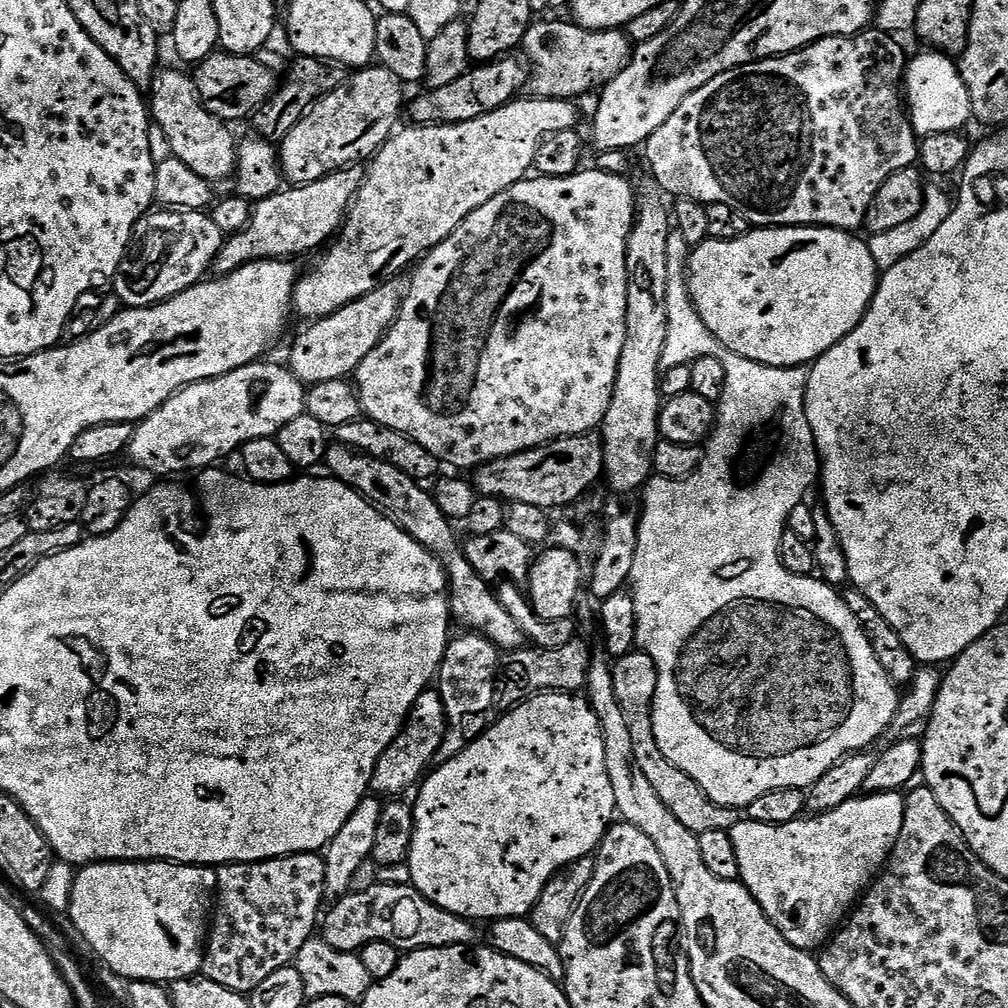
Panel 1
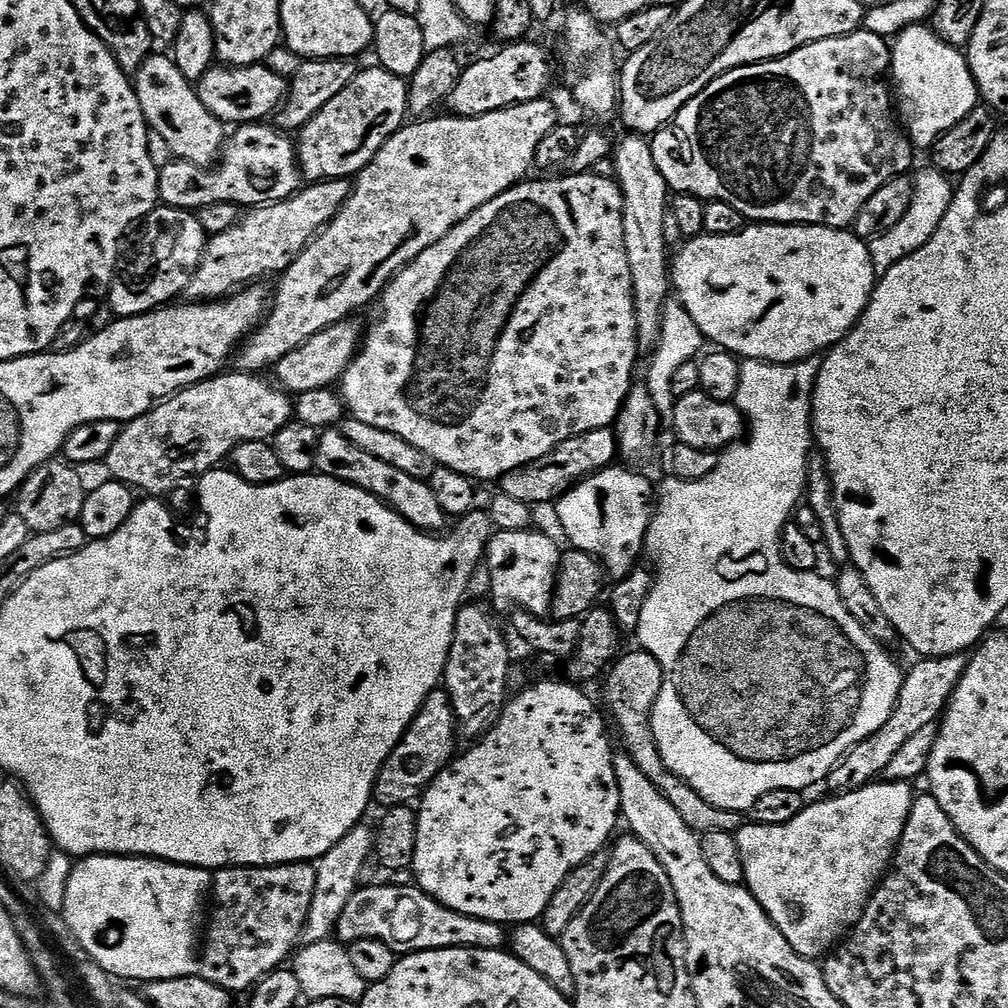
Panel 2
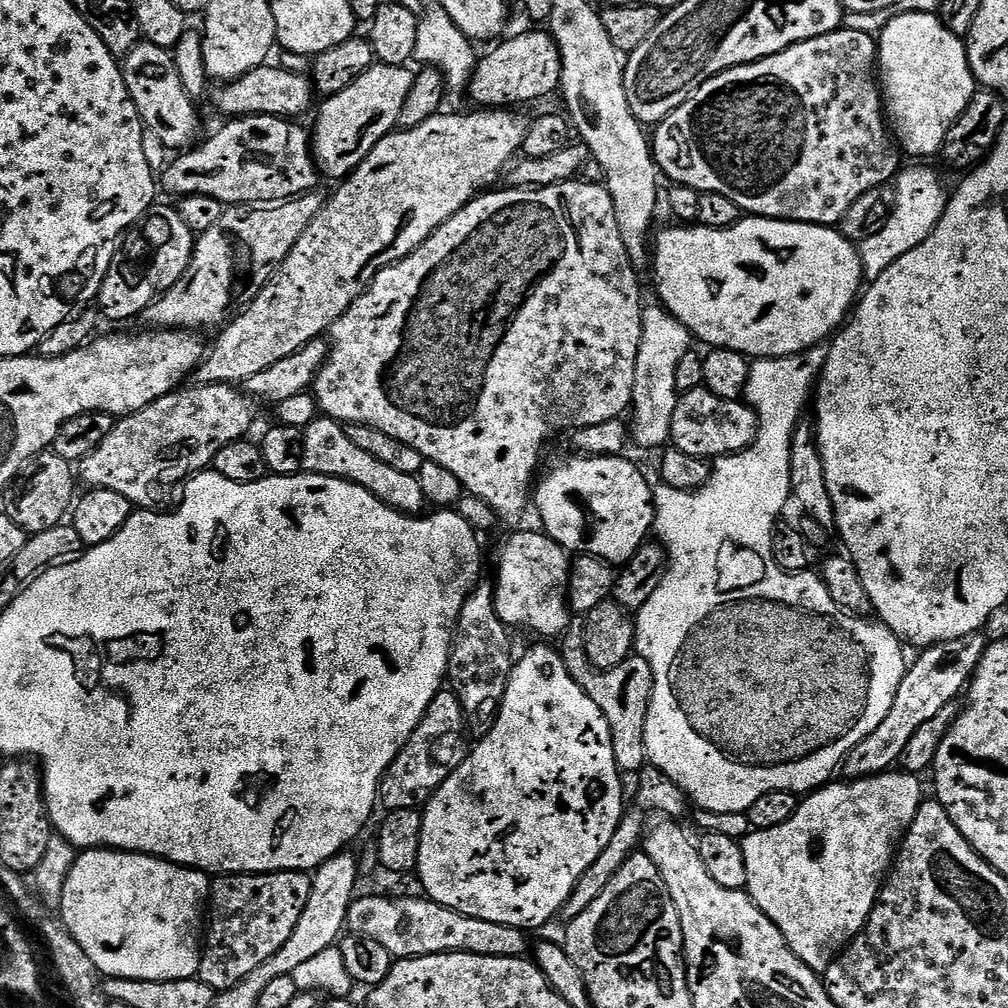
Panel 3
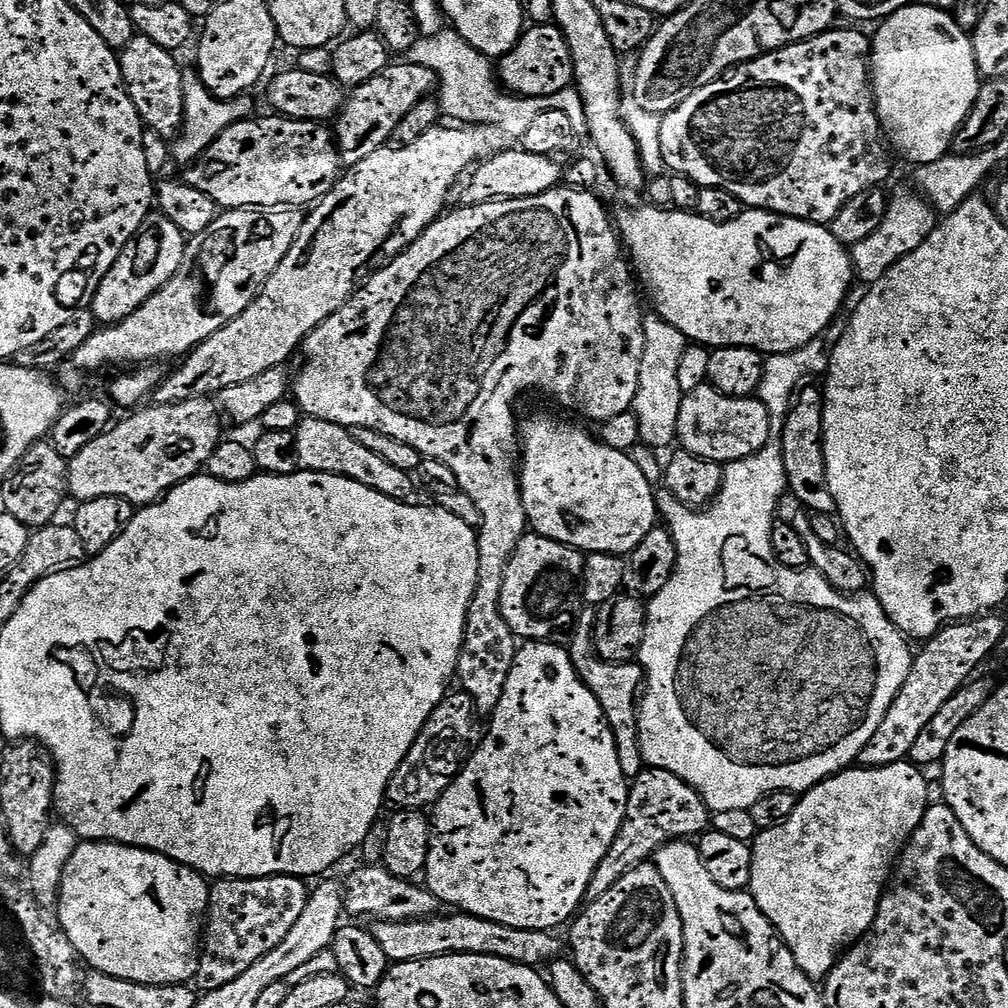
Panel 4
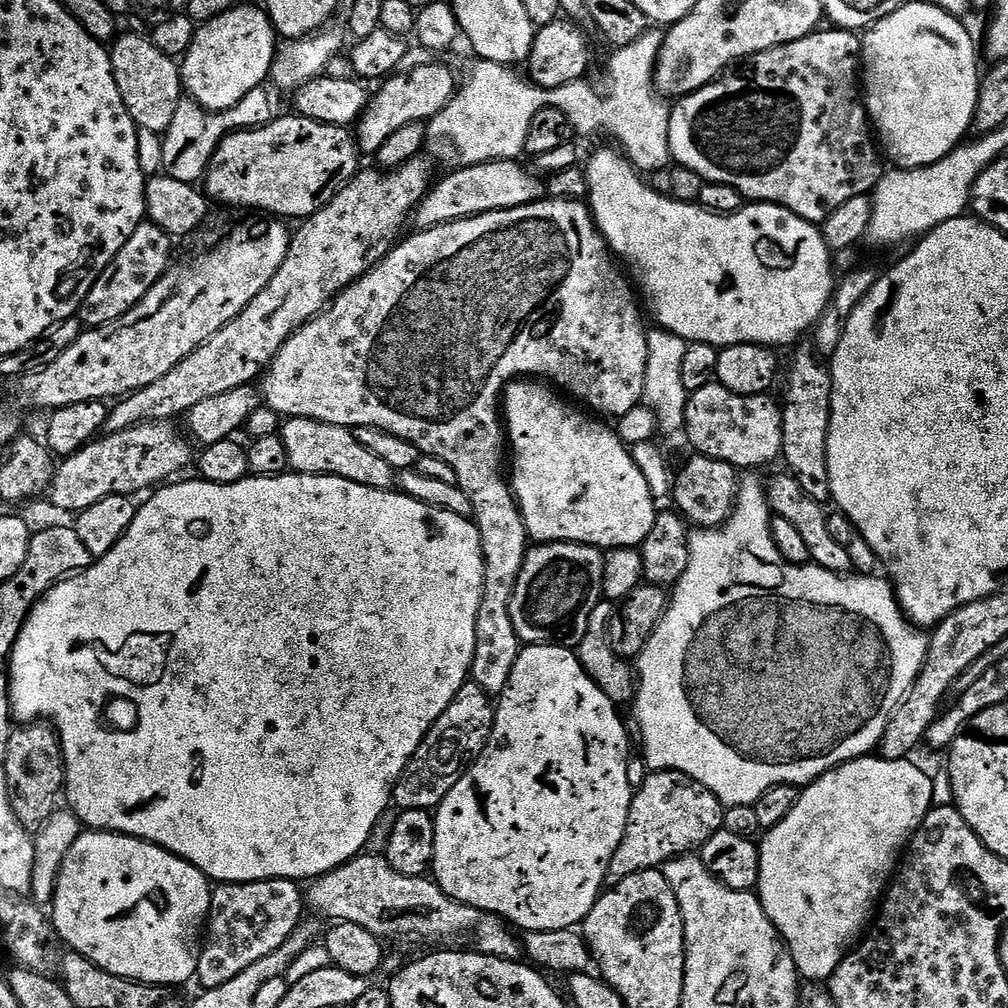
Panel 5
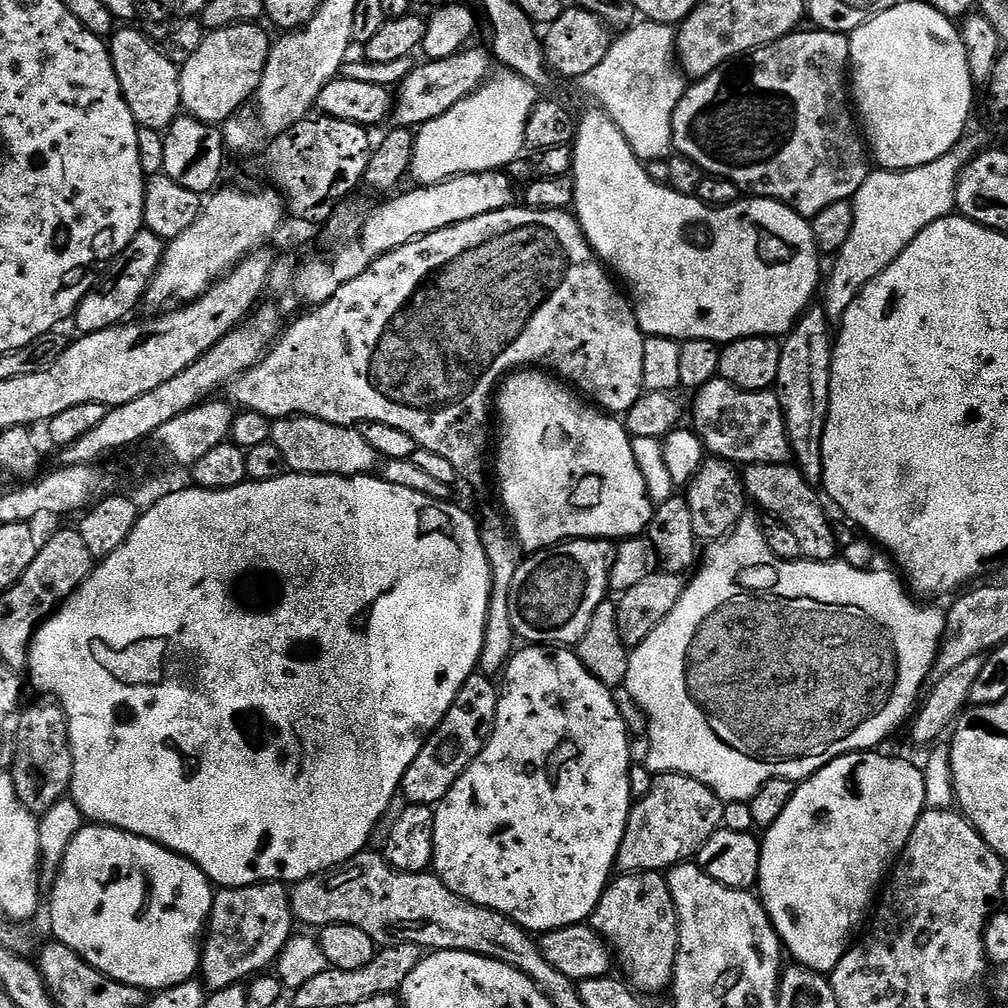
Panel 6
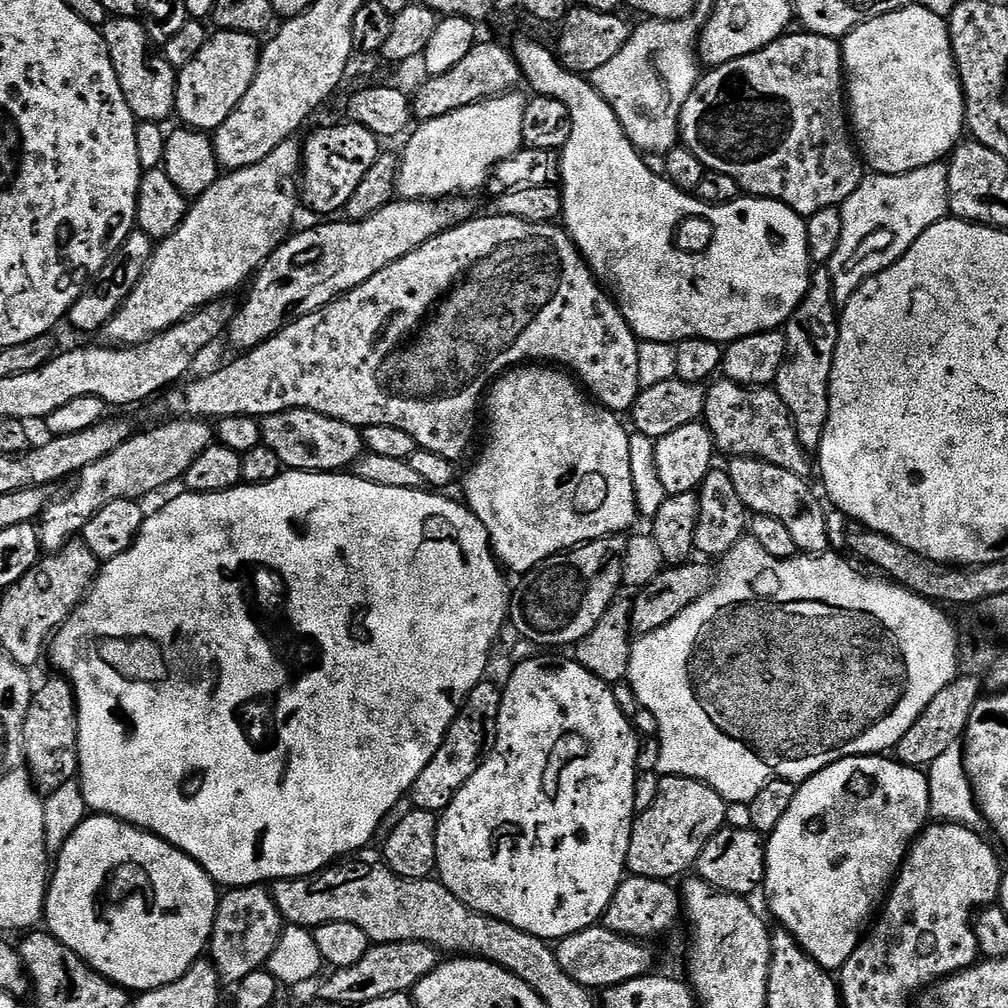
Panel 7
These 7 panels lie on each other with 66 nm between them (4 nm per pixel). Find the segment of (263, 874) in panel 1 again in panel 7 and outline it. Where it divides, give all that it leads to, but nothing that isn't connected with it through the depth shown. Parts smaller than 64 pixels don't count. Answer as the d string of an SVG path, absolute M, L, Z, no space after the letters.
M250 884L247 888L227 889L216 905L212 938L207 947L212 965L221 981L225 985L234 986L246 978L246 974L261 971L267 965L277 938L285 927L286 921L281 918L267 887Z

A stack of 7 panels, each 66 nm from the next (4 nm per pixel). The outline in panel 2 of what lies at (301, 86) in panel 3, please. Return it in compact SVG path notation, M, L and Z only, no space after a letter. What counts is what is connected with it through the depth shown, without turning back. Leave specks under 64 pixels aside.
M267 63L251 64L241 68L231 66L213 66L195 85L198 98L202 98L202 106L210 110L218 119L228 126L255 124L264 122L280 107L288 95L289 81L284 80Z

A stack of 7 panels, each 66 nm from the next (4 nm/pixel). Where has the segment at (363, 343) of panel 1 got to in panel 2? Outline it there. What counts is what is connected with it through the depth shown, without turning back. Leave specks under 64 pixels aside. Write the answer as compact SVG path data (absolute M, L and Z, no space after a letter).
M352 318L342 320L318 334L314 334L314 338L310 338L302 346L298 346L298 350L283 356L274 366L275 383L289 394L332 388L360 351L362 328L360 332L359 326L354 321L355 319Z

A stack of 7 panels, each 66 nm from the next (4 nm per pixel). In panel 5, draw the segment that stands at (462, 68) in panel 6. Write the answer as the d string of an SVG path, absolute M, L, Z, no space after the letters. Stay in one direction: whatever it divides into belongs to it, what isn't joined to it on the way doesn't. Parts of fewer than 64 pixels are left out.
M429 62L409 72L397 71L377 87L380 89L371 97L368 111L355 125L356 147L361 153L375 154L394 130L433 120L456 95L457 87L458 79L444 64Z

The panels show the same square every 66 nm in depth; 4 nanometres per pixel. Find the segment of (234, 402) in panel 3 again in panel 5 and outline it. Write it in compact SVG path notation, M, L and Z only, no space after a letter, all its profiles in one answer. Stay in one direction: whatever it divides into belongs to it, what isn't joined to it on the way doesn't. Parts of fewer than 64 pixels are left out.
M151 420L149 424L101 435L72 456L63 457L50 489L53 506L79 514L107 496L135 497L136 492L147 493L171 481L176 471L189 467L194 460L193 441L176 426L166 420Z

